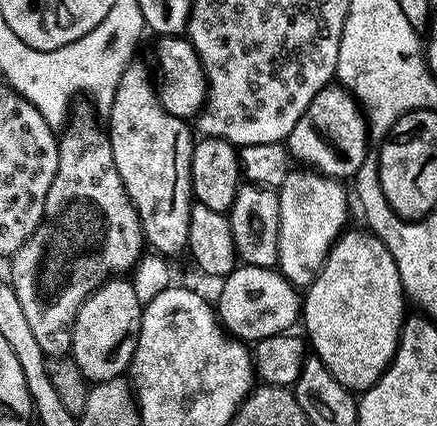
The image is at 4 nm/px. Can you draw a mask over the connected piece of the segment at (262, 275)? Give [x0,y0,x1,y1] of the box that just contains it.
[214,265,302,345]

